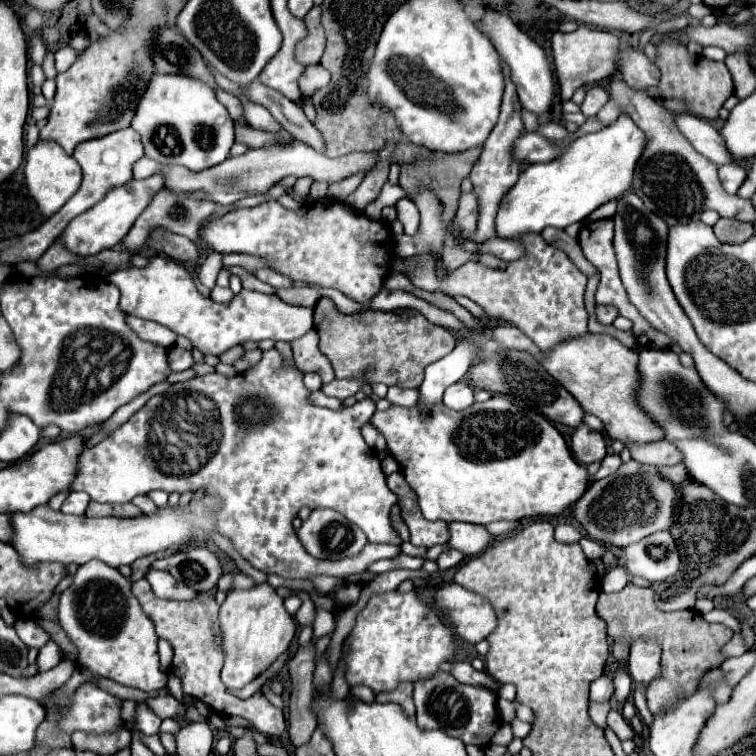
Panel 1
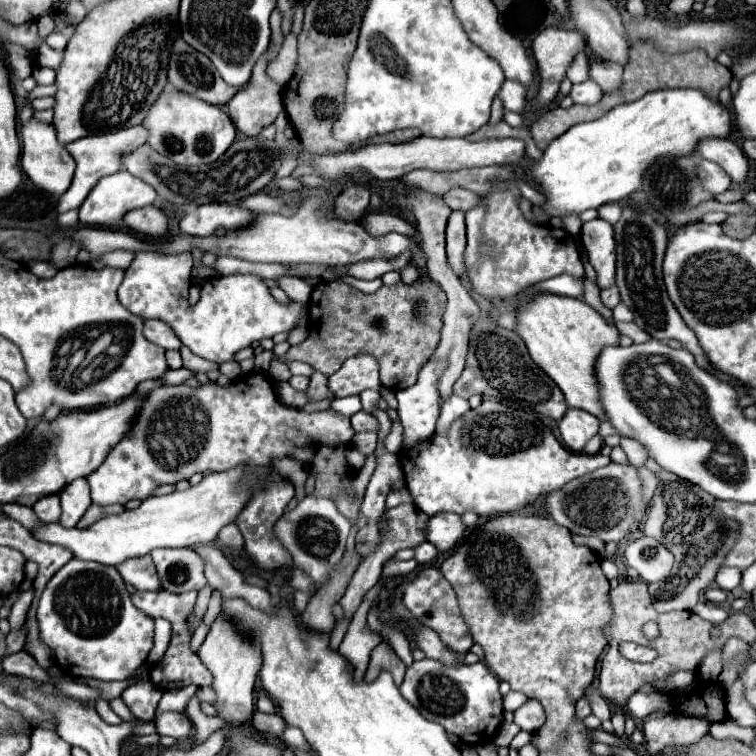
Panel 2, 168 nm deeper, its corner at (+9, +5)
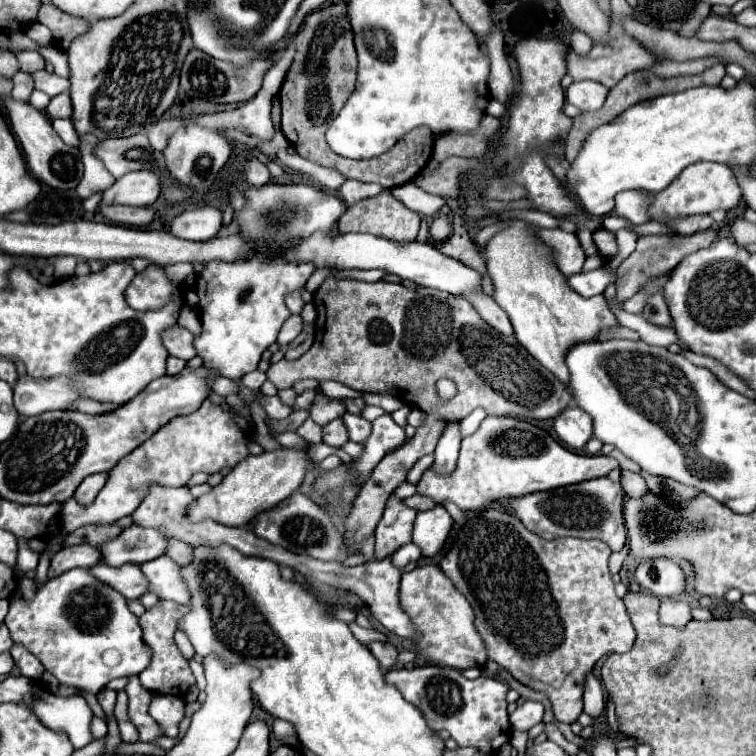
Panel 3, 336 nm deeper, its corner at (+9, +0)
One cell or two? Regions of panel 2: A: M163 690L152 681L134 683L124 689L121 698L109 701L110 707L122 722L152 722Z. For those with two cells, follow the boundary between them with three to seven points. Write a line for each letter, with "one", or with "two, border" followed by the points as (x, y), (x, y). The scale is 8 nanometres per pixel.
A: two, border (121, 697), (121, 700), (136, 720)

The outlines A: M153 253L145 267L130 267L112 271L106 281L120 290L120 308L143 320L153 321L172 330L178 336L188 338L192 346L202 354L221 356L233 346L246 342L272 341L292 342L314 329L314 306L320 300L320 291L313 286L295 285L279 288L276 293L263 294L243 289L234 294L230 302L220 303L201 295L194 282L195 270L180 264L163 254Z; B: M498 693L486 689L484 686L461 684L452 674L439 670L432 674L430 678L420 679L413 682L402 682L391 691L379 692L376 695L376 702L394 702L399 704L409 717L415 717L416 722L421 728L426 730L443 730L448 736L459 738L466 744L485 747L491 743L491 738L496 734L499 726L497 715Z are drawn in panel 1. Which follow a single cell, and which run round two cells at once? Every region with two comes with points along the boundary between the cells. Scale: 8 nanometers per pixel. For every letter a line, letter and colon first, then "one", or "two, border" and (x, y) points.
A: two, border (274, 293), (288, 303), (305, 305), (307, 307), (311, 306), (313, 308)
B: two, border (414, 683), (411, 697), (415, 706), (415, 716)

